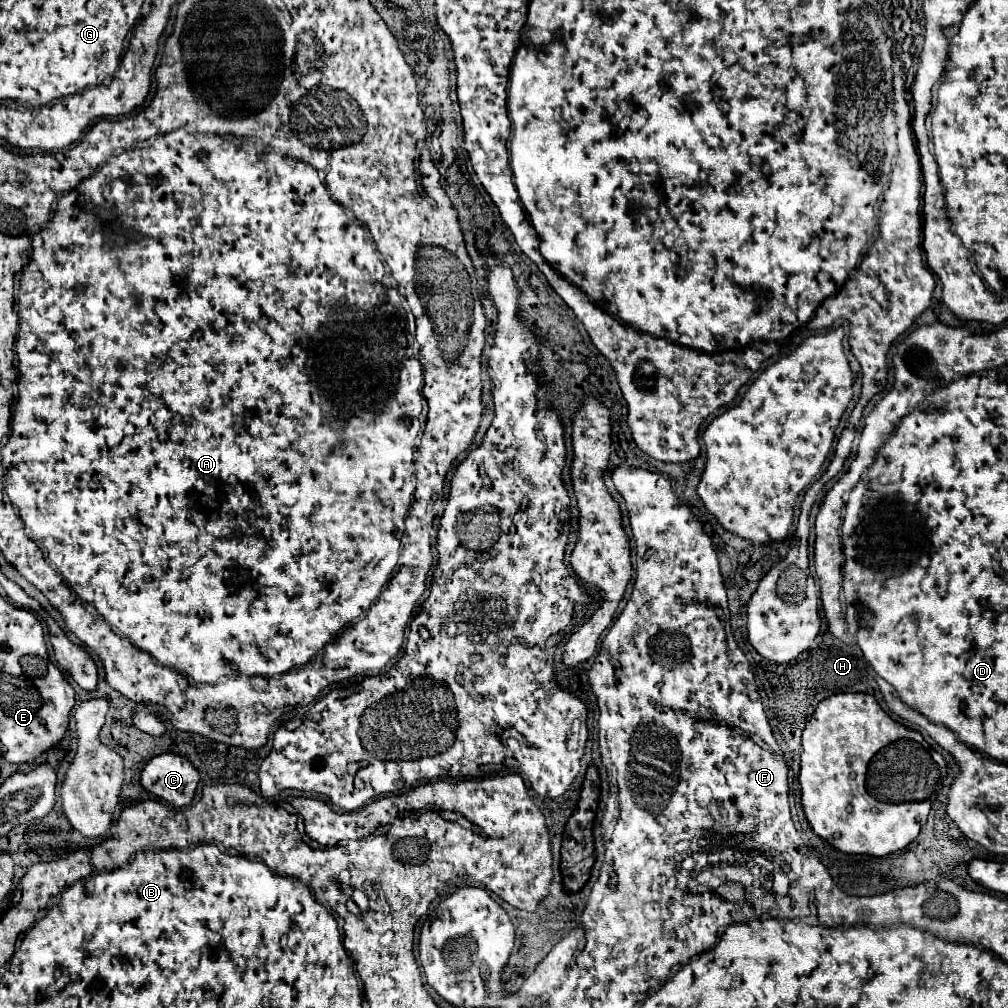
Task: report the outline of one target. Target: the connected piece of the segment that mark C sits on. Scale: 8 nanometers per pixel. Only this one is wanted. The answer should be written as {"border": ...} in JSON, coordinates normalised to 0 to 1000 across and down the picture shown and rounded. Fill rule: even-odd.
{"border":[[[158,748],[142,762],[140,778],[158,794],[178,802],[191,794],[197,778],[197,766],[184,750]]]}

